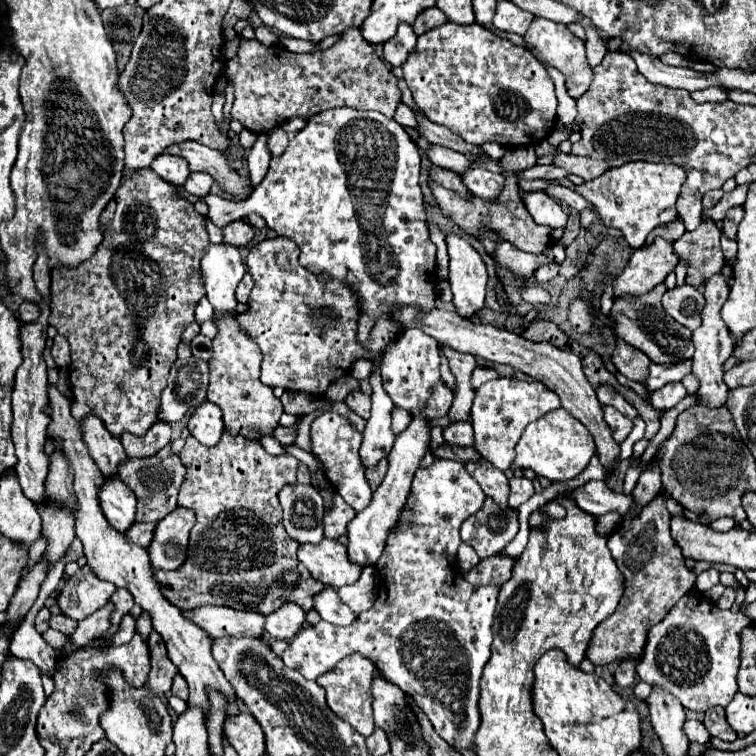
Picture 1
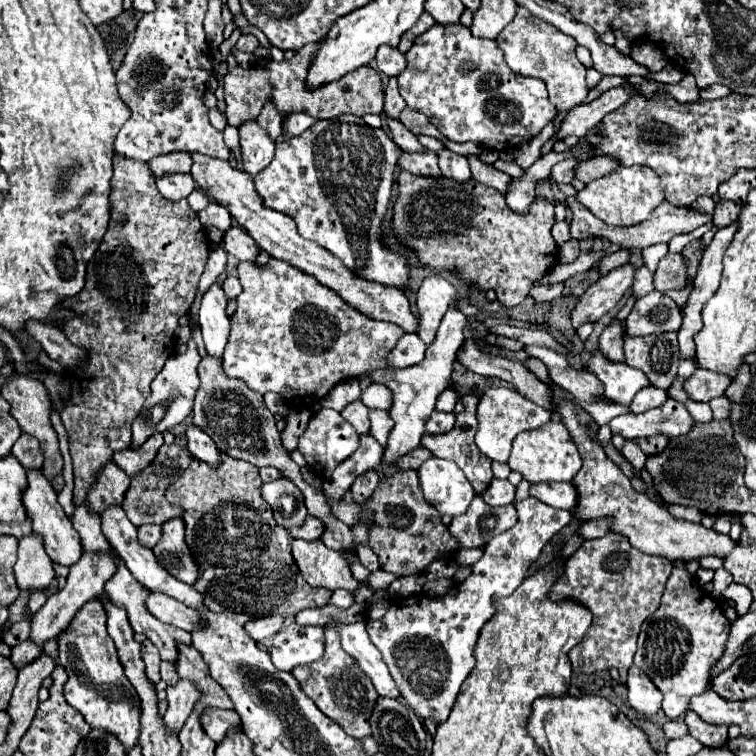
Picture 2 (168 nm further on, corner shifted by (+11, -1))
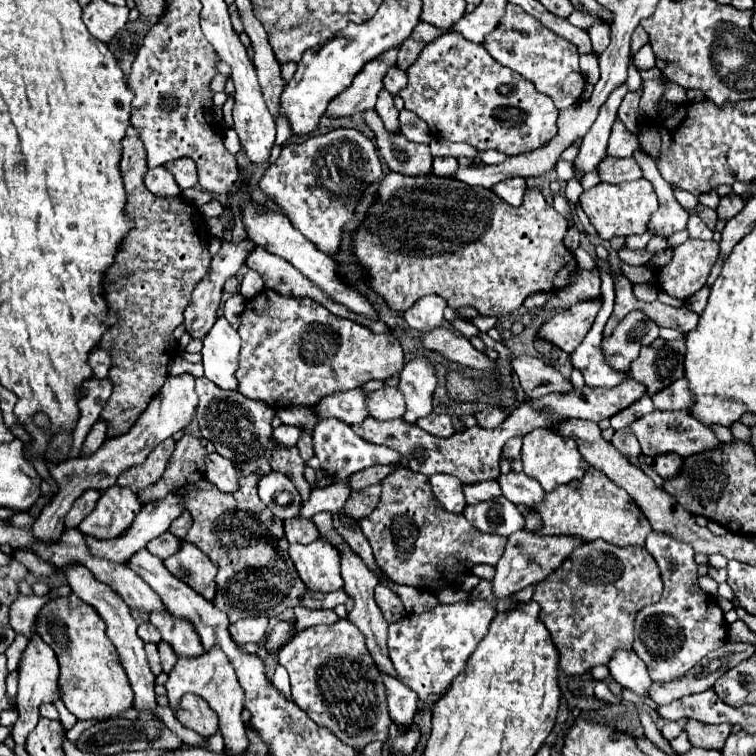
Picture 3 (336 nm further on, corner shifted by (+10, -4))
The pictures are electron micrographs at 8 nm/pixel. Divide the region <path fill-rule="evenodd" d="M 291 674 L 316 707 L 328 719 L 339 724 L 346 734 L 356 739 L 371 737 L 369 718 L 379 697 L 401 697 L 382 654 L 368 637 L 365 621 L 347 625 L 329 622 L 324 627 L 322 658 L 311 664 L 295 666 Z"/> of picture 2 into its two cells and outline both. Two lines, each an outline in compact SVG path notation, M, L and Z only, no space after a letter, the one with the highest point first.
M365 621L353 624L329 622L329 628L337 630L341 645L358 662L360 669L371 678L372 685L379 697L397 699L401 697L398 686L392 679L388 665L378 648L372 644L366 630Z
M324 627L324 654L322 658L307 665L295 666L291 671L292 677L300 684L304 694L313 700L316 707L328 719L339 724L340 728L352 738L362 739L371 737L372 729L369 718L376 707L379 695L358 662L352 658L341 645L337 630Z

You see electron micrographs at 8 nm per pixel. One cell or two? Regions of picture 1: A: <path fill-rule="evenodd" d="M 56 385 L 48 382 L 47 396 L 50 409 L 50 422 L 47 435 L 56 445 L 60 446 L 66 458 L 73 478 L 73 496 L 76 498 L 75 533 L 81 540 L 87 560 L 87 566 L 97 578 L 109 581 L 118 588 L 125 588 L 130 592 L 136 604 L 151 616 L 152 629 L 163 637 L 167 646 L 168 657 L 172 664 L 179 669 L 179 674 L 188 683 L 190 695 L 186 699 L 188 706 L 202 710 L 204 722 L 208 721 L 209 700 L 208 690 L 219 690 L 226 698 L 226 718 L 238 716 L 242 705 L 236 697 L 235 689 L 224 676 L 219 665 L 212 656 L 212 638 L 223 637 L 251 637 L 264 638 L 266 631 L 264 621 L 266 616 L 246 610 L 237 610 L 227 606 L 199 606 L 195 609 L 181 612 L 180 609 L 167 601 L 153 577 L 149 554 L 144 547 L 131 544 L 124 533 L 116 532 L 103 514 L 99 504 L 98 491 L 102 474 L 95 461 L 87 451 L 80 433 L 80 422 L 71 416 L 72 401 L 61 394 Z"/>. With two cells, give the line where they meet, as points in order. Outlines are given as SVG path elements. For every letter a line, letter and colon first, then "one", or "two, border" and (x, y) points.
A: two, border (182, 612), (181, 614), (185, 618), (194, 622), (211, 638)

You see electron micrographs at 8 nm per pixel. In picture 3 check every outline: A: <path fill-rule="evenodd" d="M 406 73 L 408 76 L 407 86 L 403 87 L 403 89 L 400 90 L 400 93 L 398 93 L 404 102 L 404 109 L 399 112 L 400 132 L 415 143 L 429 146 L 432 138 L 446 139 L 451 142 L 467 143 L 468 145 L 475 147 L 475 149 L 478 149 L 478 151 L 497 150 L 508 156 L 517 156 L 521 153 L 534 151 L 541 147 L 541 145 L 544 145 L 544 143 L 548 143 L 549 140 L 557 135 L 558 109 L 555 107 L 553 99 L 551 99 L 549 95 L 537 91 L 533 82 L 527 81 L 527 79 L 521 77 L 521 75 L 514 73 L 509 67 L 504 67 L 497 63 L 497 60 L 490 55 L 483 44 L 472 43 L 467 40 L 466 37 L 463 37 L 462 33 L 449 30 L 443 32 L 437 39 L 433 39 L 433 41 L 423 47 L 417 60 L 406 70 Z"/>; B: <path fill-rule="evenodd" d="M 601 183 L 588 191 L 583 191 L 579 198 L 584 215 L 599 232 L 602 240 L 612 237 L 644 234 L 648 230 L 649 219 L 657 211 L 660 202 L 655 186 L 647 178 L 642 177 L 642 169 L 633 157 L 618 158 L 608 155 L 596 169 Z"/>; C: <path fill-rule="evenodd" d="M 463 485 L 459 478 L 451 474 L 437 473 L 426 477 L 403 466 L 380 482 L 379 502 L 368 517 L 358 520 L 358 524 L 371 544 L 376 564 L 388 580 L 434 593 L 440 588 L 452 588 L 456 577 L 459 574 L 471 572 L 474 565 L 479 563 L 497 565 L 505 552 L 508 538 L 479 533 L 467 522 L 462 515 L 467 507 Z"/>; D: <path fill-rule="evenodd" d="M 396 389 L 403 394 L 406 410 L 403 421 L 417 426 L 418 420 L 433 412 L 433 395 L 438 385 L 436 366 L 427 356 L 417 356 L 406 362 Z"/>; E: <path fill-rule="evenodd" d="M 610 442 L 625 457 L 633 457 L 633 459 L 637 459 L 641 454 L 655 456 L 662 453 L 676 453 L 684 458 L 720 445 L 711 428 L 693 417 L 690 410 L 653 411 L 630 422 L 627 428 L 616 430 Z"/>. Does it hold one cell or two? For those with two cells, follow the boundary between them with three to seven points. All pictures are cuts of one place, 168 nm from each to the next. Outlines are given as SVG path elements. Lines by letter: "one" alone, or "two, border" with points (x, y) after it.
A: two, border (404, 109), (412, 110), (419, 116), (426, 123), (429, 134), (432, 137)
B: two, border (641, 176), (617, 183), (601, 182)
C: two, border (428, 477), (429, 488), (438, 502), (447, 511), (461, 514)
D: one
E: two, border (627, 428), (640, 445), (642, 453)

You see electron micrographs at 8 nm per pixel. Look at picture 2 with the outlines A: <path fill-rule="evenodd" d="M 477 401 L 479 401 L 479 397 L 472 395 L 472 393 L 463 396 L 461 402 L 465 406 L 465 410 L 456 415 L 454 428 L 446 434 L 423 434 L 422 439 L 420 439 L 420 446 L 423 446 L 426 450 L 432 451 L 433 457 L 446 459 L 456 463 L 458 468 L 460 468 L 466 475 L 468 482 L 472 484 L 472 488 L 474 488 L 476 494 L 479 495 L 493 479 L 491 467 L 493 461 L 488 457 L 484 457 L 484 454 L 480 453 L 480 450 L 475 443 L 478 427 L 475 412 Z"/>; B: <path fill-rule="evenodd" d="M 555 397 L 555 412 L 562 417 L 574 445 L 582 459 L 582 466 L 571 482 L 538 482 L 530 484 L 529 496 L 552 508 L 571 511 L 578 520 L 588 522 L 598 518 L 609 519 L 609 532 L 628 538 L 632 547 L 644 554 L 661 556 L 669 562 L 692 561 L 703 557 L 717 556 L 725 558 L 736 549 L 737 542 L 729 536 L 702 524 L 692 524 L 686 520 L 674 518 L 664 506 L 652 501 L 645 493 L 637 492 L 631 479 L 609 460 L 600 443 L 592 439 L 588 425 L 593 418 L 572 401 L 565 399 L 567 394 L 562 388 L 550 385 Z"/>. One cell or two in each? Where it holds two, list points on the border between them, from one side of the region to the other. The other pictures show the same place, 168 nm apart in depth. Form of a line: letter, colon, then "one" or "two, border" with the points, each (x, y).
A: one
B: two, border (571, 482), (578, 495), (575, 506), (571, 511)

